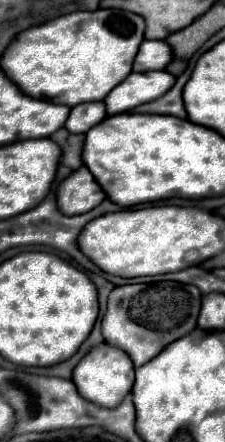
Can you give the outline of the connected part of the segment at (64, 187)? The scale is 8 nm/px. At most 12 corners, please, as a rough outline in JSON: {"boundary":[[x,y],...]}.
{"boundary":[[86,166],[56,188],[62,214],[96,208],[106,194]]}

